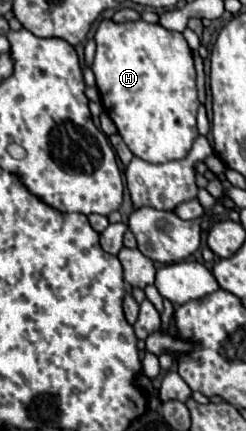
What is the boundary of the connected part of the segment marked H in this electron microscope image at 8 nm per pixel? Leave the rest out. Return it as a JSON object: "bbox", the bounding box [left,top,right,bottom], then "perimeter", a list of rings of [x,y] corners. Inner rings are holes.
{"bbox":[92,19,200,163],"perimeter":[[[104,19],[94,35],[96,39],[96,57],[92,71],[96,75],[96,85],[102,95],[102,103],[118,127],[120,137],[128,149],[150,163],[166,163],[186,157],[194,139],[198,137],[196,129],[196,111],[200,107],[196,95],[196,71],[192,63],[192,51],[182,33],[162,29],[162,25],[146,21],[114,23]]]}

